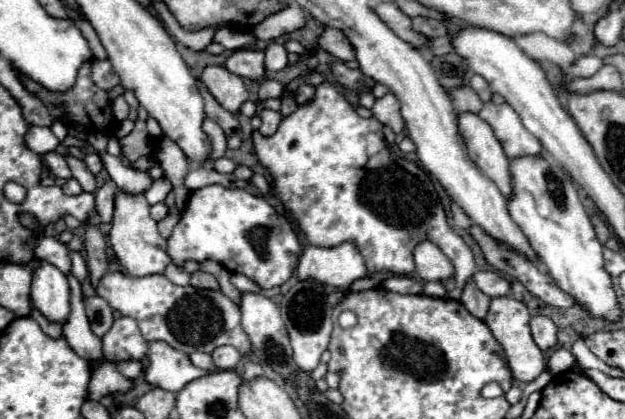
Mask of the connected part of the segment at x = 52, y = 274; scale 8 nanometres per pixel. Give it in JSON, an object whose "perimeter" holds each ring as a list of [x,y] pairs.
{"perimeter":[[[41,261],[31,285],[31,301],[51,323],[67,323],[71,313],[67,277],[55,265]]]}

